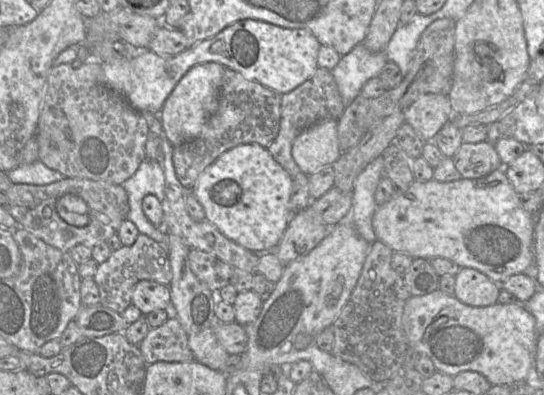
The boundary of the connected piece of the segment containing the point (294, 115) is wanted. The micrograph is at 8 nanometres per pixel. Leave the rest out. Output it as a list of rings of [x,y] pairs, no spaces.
[[[318,67],[310,79],[282,95],[280,129],[277,137],[267,147],[268,151],[292,178],[296,177],[302,172],[292,156],[292,146],[296,137],[316,123],[339,120],[345,108],[332,72],[327,68]]]

